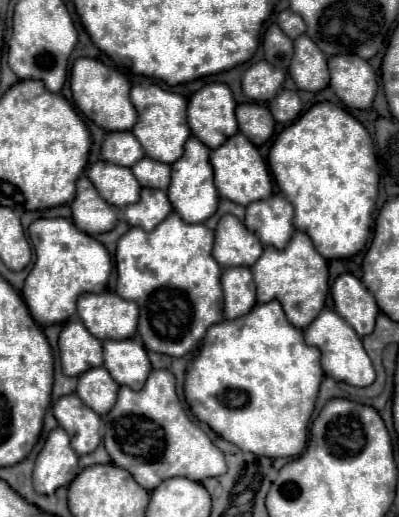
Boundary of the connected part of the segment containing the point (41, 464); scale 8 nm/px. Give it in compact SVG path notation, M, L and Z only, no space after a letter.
M66 430L50 432L34 466L34 490L38 494L54 494L60 486L68 486L78 474L78 454L70 446Z

